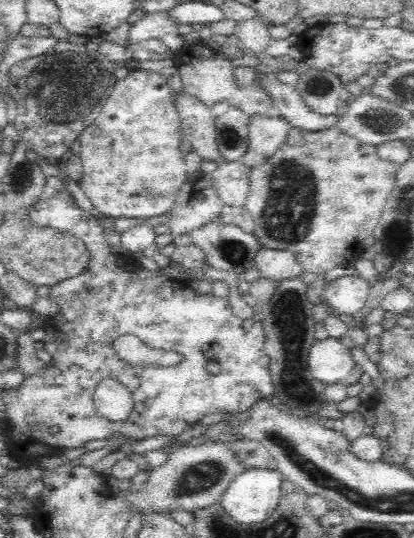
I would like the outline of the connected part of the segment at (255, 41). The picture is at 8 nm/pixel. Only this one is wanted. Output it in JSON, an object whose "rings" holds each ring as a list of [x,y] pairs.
{"rings":[[[260,17],[235,22],[233,36],[239,38],[239,46],[245,53],[253,56],[267,51],[267,43],[272,39],[269,34],[269,23]]]}

